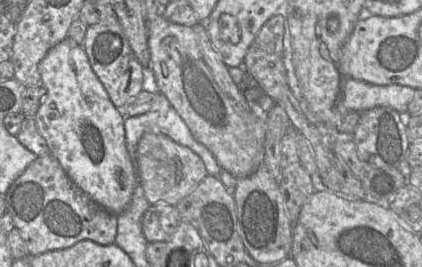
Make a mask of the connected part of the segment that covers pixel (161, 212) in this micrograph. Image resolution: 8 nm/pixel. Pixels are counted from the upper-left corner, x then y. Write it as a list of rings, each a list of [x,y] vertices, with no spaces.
[[[153,204],[142,218],[143,235],[150,242],[165,242],[182,222],[176,206]]]

